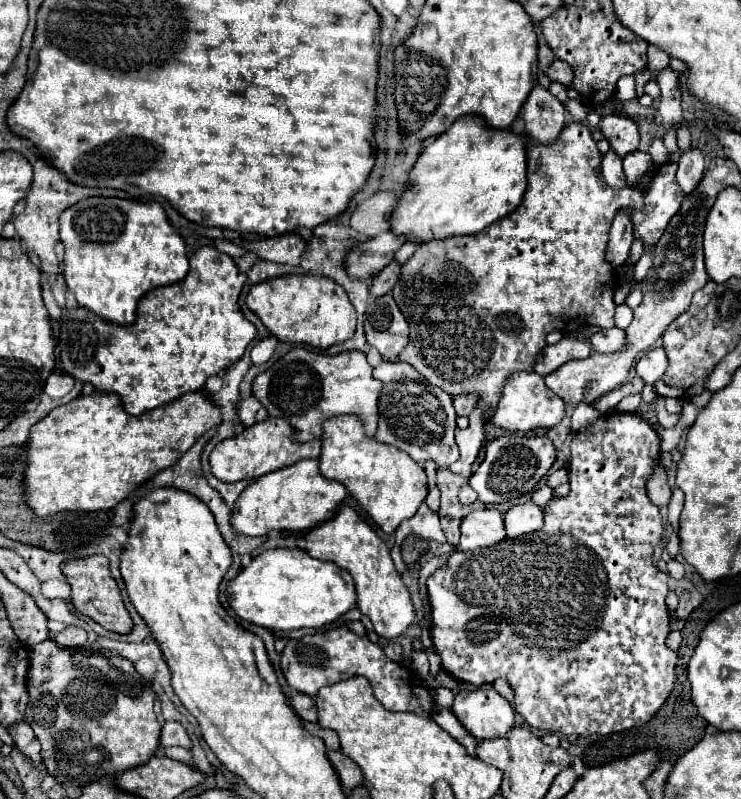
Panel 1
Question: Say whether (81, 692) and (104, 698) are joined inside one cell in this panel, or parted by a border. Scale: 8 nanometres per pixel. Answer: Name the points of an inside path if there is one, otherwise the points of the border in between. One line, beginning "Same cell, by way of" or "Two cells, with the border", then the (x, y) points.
Same cell, by way of (92, 699)

